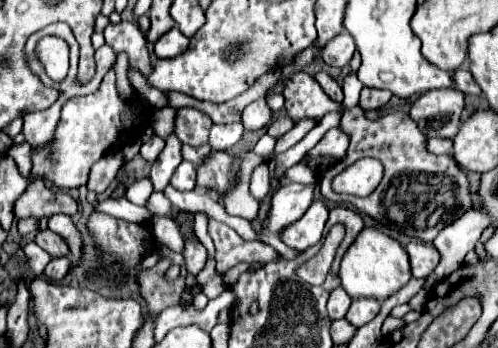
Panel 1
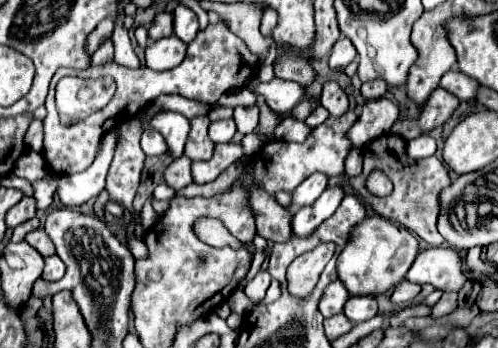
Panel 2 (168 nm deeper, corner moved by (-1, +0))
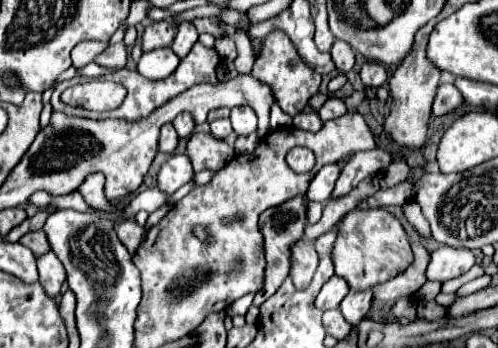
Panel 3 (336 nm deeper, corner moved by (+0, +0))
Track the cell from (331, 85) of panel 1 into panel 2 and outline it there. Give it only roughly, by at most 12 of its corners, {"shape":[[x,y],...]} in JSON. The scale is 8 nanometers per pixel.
{"shape":[[335,81],[323,83],[321,105],[331,117],[349,107],[347,93]]}

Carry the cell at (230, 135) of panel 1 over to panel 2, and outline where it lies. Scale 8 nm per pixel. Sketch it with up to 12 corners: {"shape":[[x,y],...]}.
{"shape":[[233,119],[209,125],[213,143],[229,143],[237,125]]}

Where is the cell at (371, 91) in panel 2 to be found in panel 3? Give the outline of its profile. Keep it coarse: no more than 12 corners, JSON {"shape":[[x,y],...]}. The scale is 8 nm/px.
{"shape":[[368,61],[360,77],[366,87],[380,87],[386,81],[384,65]]}

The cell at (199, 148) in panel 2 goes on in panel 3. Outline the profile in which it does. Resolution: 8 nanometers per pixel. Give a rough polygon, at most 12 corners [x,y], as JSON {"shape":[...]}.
{"shape":[[192,133],[194,171],[222,169],[236,153],[210,133]]}

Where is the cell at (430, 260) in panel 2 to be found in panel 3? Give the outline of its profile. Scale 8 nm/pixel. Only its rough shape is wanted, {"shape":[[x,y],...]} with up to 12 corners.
{"shape":[[470,249],[432,251],[426,277],[450,281],[476,263]]}

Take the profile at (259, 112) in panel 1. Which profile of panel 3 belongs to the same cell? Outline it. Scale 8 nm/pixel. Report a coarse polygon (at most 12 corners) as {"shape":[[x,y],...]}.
{"shape":[[234,107],[232,127],[238,135],[256,131],[256,113],[250,107]]}

